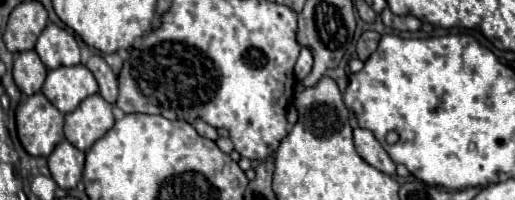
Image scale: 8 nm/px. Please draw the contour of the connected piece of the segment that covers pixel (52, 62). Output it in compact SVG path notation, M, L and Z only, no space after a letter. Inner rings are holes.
M48 24L44 28L44 32L38 36L34 50L48 70L80 64L80 48L76 38L56 24Z

